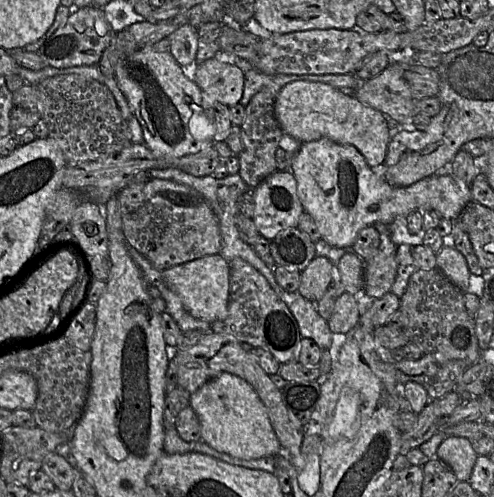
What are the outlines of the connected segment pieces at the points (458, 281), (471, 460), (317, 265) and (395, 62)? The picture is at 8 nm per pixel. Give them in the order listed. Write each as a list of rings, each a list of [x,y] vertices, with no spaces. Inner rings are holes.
[[[447,235],[443,238],[444,246],[441,250],[436,254],[436,262],[437,268],[455,285],[457,286],[463,293],[467,292],[469,288],[469,278],[470,271],[466,262],[465,257],[453,247],[453,238],[450,235]]]
[[[448,437],[437,449],[436,457],[445,462],[458,481],[468,481],[478,454],[465,437]]]
[[[315,257],[301,272],[298,292],[311,302],[319,301],[332,281],[332,263],[326,257]]]
[[[410,48],[389,52],[389,64],[387,68],[376,78],[364,82],[360,87],[353,90],[353,96],[361,103],[380,111],[387,118],[396,122],[400,126],[400,129],[406,131],[416,130],[412,120],[415,102],[419,100],[414,100],[412,97],[409,85],[403,75],[402,64],[417,63],[416,53],[418,52]]]

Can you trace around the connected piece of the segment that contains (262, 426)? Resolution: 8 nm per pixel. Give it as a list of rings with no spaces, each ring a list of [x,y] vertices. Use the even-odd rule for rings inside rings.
[[[221,373],[191,394],[189,407],[198,417],[201,441],[218,452],[244,460],[279,454],[279,441],[267,410],[253,387],[244,379]]]

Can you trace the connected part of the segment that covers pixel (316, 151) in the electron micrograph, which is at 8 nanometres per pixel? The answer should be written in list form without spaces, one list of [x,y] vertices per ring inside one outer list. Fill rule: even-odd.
[[[328,138],[302,143],[293,158],[291,170],[297,181],[297,194],[304,211],[315,220],[322,239],[339,248],[351,248],[361,229],[376,222],[389,226],[397,217],[406,217],[415,210],[433,210],[441,218],[455,221],[472,200],[470,186],[454,174],[431,175],[406,187],[392,186],[384,176],[371,169],[355,146],[340,144]]]

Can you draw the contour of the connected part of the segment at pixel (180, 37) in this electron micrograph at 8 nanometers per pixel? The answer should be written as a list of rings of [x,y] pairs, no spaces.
[[[184,24],[169,37],[170,52],[178,64],[192,71],[200,45],[198,30],[191,24]]]

